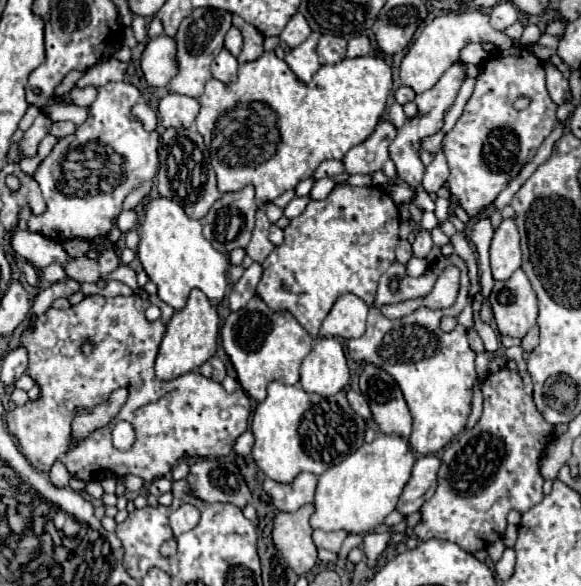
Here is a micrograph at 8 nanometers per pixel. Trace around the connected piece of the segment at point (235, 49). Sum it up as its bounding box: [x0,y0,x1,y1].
[225,26,243,56]

